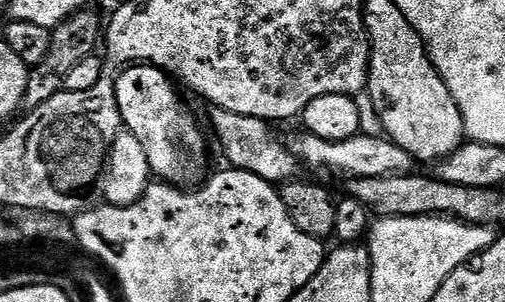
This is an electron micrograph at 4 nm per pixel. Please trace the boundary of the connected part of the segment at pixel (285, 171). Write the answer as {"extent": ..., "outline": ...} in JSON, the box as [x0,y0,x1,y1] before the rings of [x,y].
{"extent":[209,107,299,185],"outline":[[[209,107],[209,119],[213,122],[213,131],[221,142],[221,151],[230,168],[238,171],[250,171],[263,177],[269,183],[280,185],[298,174],[299,160],[288,146],[285,147],[273,136],[268,122],[255,117],[243,117],[239,113],[227,113],[227,109]]]}

